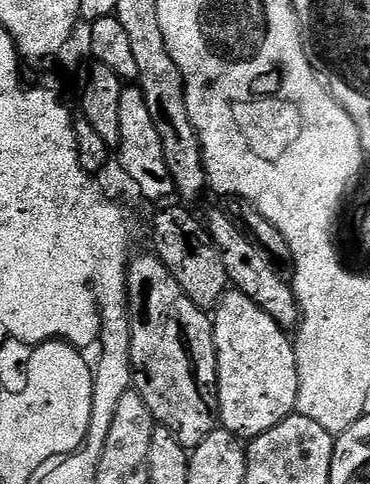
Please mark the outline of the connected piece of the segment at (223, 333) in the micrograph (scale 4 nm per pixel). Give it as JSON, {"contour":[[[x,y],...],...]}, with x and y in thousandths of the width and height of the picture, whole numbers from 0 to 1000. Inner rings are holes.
{"contour":[[[638,599],[611,601],[608,612],[570,653],[576,665],[576,713],[586,717],[586,847],[592,876],[627,901],[670,913],[700,897],[732,888],[754,872],[795,857],[808,814],[808,764],[792,721],[795,705],[773,680],[757,678],[668,607]]]}

